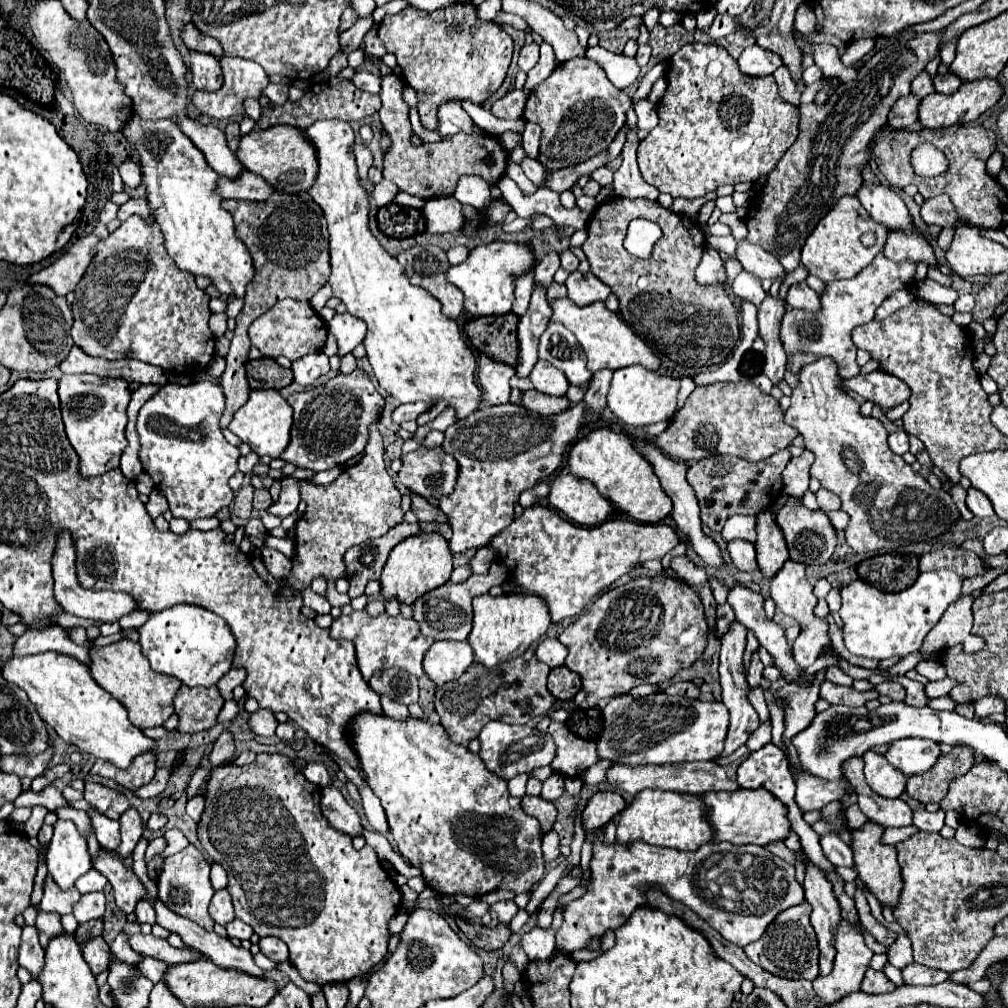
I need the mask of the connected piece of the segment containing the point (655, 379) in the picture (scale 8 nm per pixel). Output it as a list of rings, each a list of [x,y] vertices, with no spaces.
[[[626,366],[614,372],[612,386],[608,392],[608,408],[624,426],[640,428],[648,424],[664,422],[676,414],[678,390],[680,390],[680,378],[676,376],[660,374],[644,366]]]

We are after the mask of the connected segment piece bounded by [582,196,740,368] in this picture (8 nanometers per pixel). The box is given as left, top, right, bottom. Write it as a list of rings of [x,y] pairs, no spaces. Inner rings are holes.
[[[614,196],[602,202],[592,214],[588,222],[588,240],[584,242],[582,250],[588,262],[592,260],[592,274],[608,284],[612,294],[618,296],[624,322],[656,354],[664,354],[682,366],[706,368],[724,362],[738,344],[740,326],[734,304],[724,304],[724,290],[720,290],[720,284],[704,286],[694,278],[694,270],[702,258],[702,248],[698,224],[688,216],[674,214],[656,200],[630,200]],[[634,218],[648,218],[662,228],[664,236],[654,246],[650,260],[638,260],[622,246],[626,228]]]

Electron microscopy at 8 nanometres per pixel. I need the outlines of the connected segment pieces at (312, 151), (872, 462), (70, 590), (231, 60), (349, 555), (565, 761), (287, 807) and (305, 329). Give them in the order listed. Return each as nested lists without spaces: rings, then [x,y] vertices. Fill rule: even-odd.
[[[282,124],[282,126],[270,126],[266,130],[256,128],[254,132],[242,136],[236,156],[244,168],[262,176],[278,192],[286,194],[306,192],[318,178],[318,150],[308,140],[308,136],[294,126]]]
[[[828,356],[802,366],[784,420],[804,436],[804,446],[816,454],[810,474],[842,500],[842,510],[850,516],[846,542],[856,552],[878,552],[940,536],[960,518],[950,494],[934,490],[902,456],[890,450],[884,424],[862,416],[860,404],[846,394],[842,382],[838,364]]]
[[[60,532],[58,536],[58,548],[56,548],[56,554],[54,554],[54,560],[52,560],[52,574],[54,574],[54,596],[58,600],[58,604],[74,614],[74,616],[82,616],[82,618],[90,618],[90,620],[96,620],[98,624],[104,624],[104,622],[118,622],[122,616],[130,614],[130,612],[136,612],[138,610],[138,600],[134,600],[128,592],[112,592],[112,590],[86,590],[86,588],[80,588],[78,580],[76,580],[76,566],[74,566],[74,558],[76,558],[76,552],[74,552],[74,546],[72,546],[72,538],[68,532]]]
[[[224,56],[222,58],[222,68],[224,68],[224,84],[222,84],[220,90],[216,90],[216,92],[196,90],[194,96],[192,96],[192,104],[198,108],[198,112],[206,114],[206,116],[210,116],[214,120],[226,120],[226,118],[244,114],[244,100],[246,98],[260,100],[262,90],[270,84],[268,74],[262,70],[262,66],[252,62],[252,60],[246,60],[246,58]]]
[[[396,524],[390,528],[384,536],[376,540],[366,540],[362,544],[352,546],[344,554],[344,564],[346,564],[346,578],[350,582],[348,596],[356,598],[364,594],[364,588],[370,580],[378,580],[382,574],[382,568],[386,564],[386,558],[390,550],[402,542],[408,536],[414,536],[420,532],[418,524]]]
[[[544,716],[544,718],[540,718],[536,728],[554,738],[556,756],[550,764],[554,768],[554,772],[558,772],[566,778],[578,778],[590,766],[594,766],[598,762],[594,742],[578,738],[562,722],[552,722],[548,716]]]
[[[258,754],[256,760],[248,766],[214,768],[214,772],[208,780],[208,786],[206,786],[206,808],[198,822],[198,840],[202,842],[208,856],[228,872],[228,892],[232,896],[236,918],[250,924],[258,936],[276,936],[276,938],[284,940],[290,948],[290,962],[300,972],[300,976],[304,980],[324,986],[328,982],[348,982],[356,976],[362,976],[386,956],[388,938],[390,938],[388,922],[398,912],[398,908],[402,904],[402,894],[398,892],[398,888],[396,888],[394,880],[388,876],[388,872],[380,866],[380,860],[370,846],[364,846],[358,852],[358,850],[354,850],[350,836],[330,828],[328,820],[324,818],[324,814],[320,810],[320,796],[322,796],[320,786],[308,782],[302,774],[298,774],[292,760],[284,754]]]
[[[286,298],[274,304],[266,314],[262,314],[252,322],[248,332],[252,346],[258,348],[262,356],[268,356],[268,358],[286,356],[288,360],[298,360],[306,354],[320,352],[326,342],[326,334],[328,334],[328,328],[324,320],[312,310],[312,306],[308,302],[292,300],[292,298]]]

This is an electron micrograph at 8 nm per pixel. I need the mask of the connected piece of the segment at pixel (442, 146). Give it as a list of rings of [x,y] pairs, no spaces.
[[[382,76],[382,108],[380,108],[380,120],[384,126],[384,132],[390,140],[390,146],[384,154],[384,178],[394,182],[400,190],[418,196],[422,200],[450,196],[456,190],[458,178],[464,174],[478,174],[486,178],[490,184],[496,184],[506,168],[508,168],[508,152],[502,148],[500,140],[478,126],[474,132],[458,132],[454,136],[446,136],[440,142],[422,142],[418,146],[412,144],[412,126],[408,118],[408,104],[400,98],[400,80],[398,76]]]

